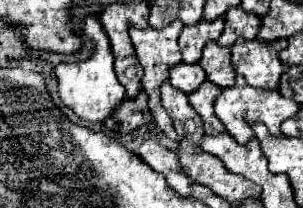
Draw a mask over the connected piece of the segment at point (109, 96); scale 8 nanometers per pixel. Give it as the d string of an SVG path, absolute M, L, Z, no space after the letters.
M87 17L83 21L83 35L97 43L95 55L89 61L57 65L57 69L55 69L57 93L63 101L63 105L69 107L79 119L91 121L91 123L101 123L107 117L111 117L115 107L119 107L119 101L125 99L125 91L123 91L123 85L117 81L115 71L113 71L113 55L111 55L109 39L107 39L101 23L95 17Z

